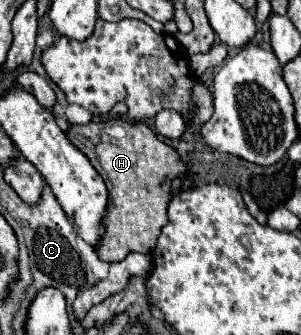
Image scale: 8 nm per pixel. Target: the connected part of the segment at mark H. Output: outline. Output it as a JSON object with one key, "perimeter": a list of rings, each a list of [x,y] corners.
{"perimeter":[[[116,119],[116,125],[126,131],[126,139],[114,139],[110,135],[114,121],[92,121],[88,125],[72,125],[66,137],[90,159],[100,177],[108,187],[108,217],[104,221],[106,233],[98,245],[98,257],[104,261],[122,261],[130,251],[136,253],[152,253],[156,247],[156,239],[164,223],[168,223],[168,203],[172,201],[172,179],[184,179],[190,175],[188,165],[180,159],[178,151],[166,143],[162,143],[156,133],[146,123],[132,123],[124,119]]]}

